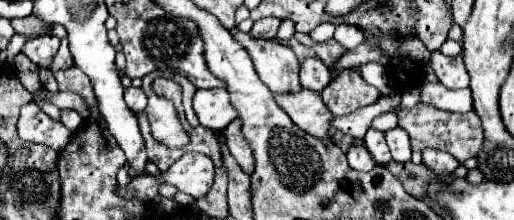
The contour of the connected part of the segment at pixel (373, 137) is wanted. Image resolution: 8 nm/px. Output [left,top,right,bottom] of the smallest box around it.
[364,129,392,165]

